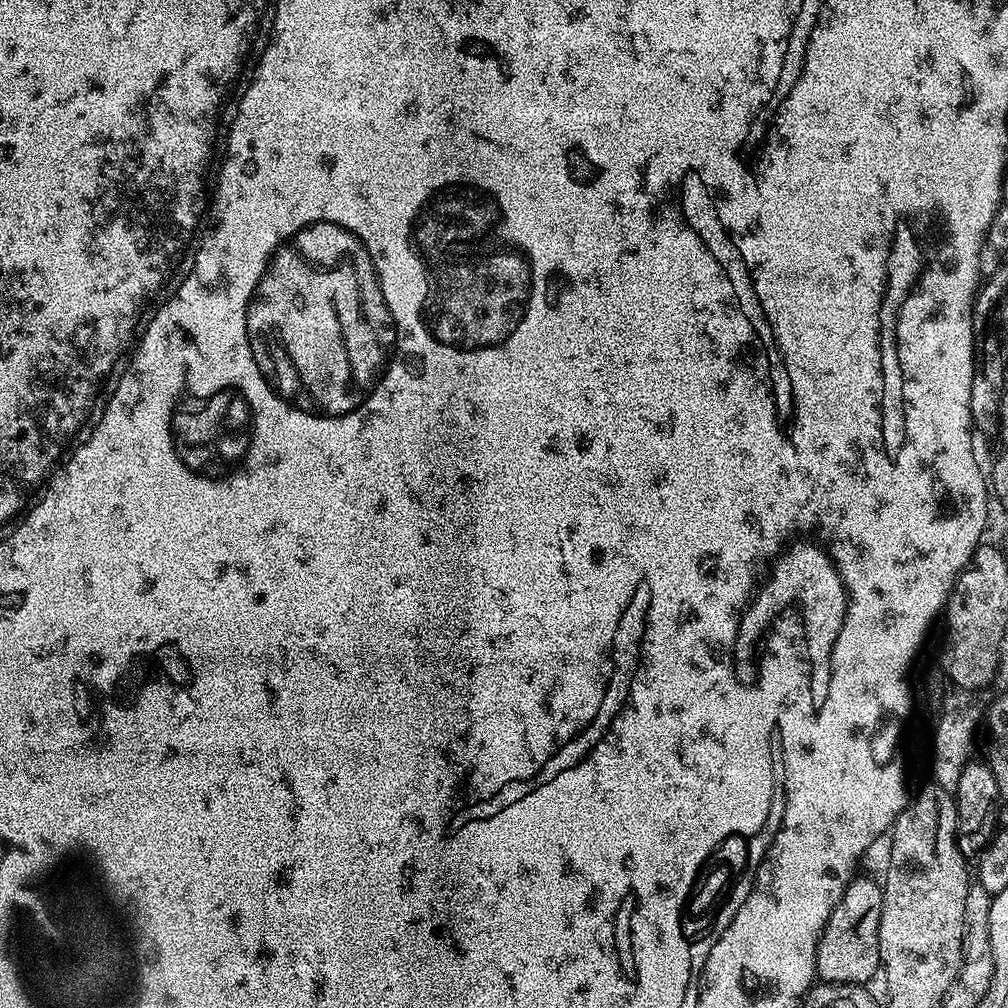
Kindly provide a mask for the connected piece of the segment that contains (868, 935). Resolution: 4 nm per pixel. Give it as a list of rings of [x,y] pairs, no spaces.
[[[860,874],[848,883],[816,947],[816,974],[823,983],[864,986],[881,971],[878,930],[882,922],[883,897],[884,889],[879,879],[871,880]]]

